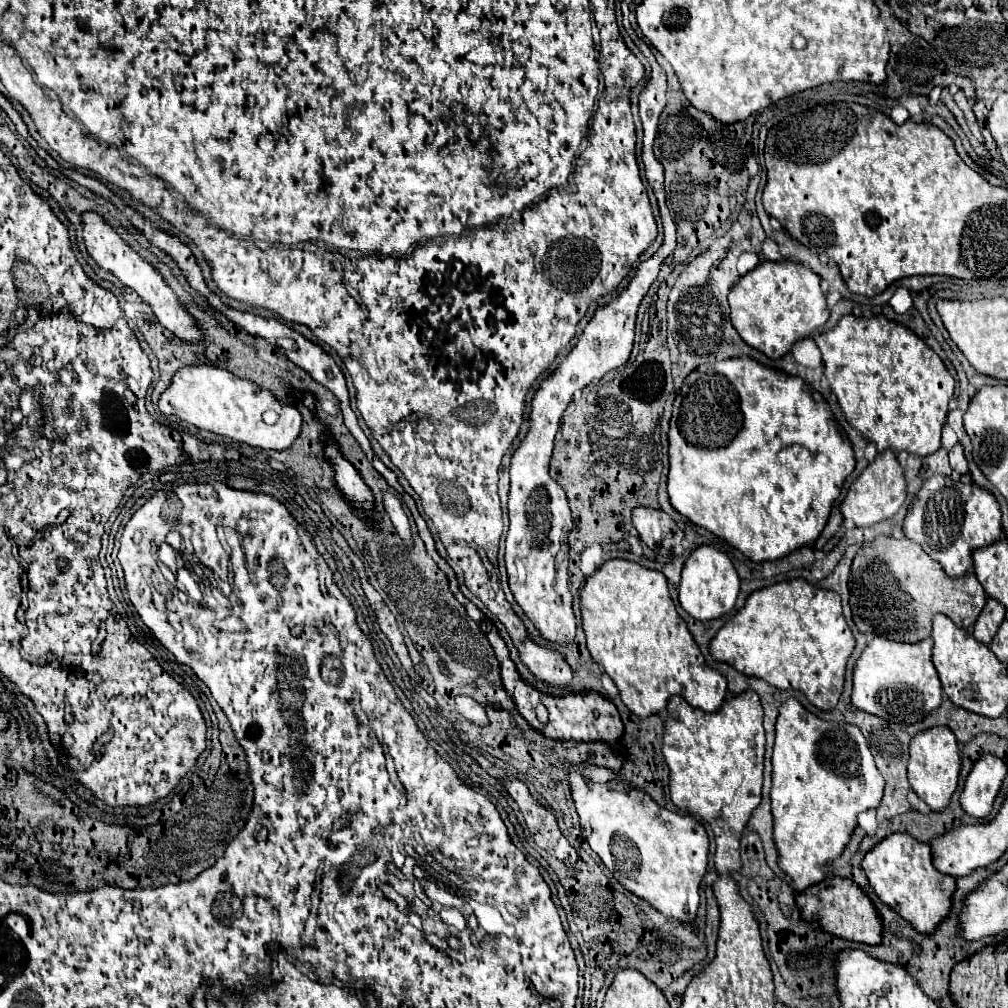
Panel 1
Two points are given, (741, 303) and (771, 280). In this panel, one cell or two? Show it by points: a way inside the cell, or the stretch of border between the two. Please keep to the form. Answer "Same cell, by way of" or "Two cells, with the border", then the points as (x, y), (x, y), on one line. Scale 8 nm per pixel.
Same cell, by way of (755, 293)

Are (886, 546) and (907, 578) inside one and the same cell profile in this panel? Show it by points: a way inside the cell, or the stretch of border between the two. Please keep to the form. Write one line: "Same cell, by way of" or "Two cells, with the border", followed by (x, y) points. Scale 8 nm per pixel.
Same cell, by way of (897, 564)

